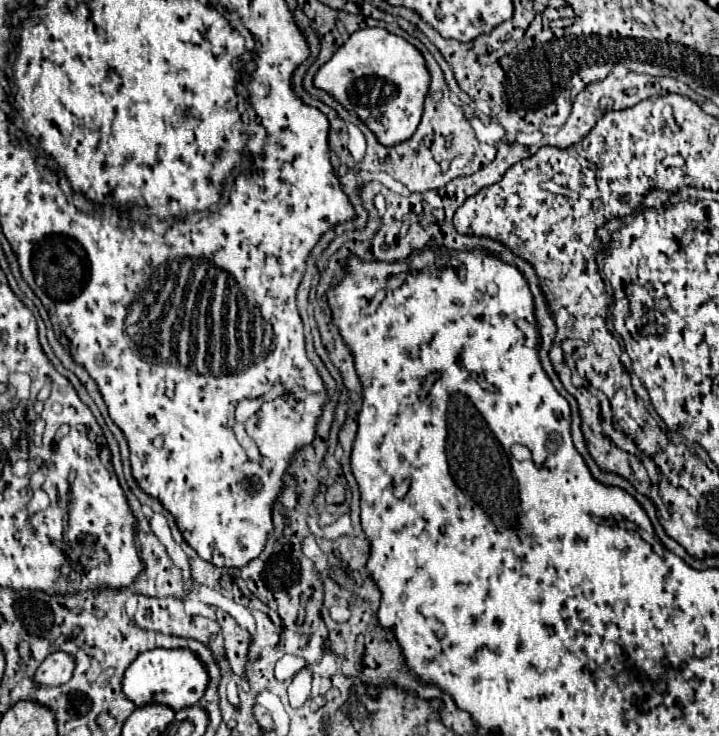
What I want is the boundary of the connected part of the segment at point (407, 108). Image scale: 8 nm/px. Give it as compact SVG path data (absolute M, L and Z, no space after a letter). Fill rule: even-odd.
M367 27L355 31L349 41L335 51L319 69L313 83L329 91L347 111L359 115L383 145L397 145L407 141L421 121L431 75L421 51L409 41L383 27Z

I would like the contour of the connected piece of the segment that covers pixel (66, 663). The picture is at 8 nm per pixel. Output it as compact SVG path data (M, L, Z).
M53 651L39 665L39 669L35 673L35 681L39 685L47 685L47 687L63 685L73 677L73 671L75 671L75 659L65 651Z

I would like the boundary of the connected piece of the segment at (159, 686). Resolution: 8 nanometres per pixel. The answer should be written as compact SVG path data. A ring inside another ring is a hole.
M151 649L147 653L141 653L129 665L123 679L123 691L137 707L157 701L173 707L175 711L187 705L195 705L205 695L207 685L207 667L191 649Z

